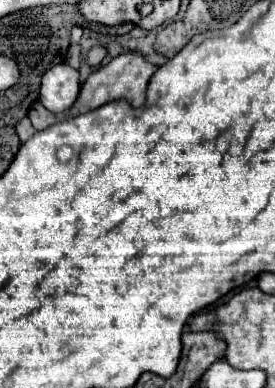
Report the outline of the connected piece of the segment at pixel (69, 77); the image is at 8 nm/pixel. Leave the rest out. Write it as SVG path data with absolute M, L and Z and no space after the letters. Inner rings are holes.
M56 64L42 76L40 102L54 114L70 110L80 94L78 70L68 64Z

